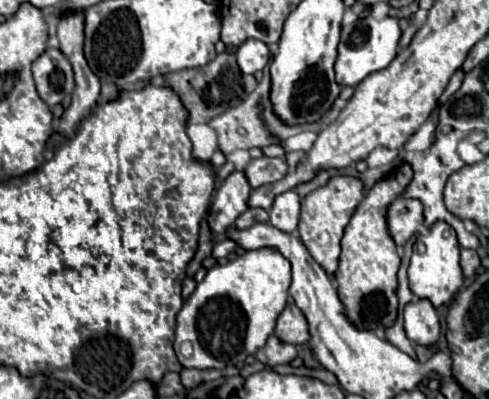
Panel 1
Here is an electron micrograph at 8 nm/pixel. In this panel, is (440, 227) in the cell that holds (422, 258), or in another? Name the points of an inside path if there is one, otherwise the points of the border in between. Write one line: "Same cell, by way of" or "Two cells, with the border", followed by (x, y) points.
Same cell, by way of (429, 259)

